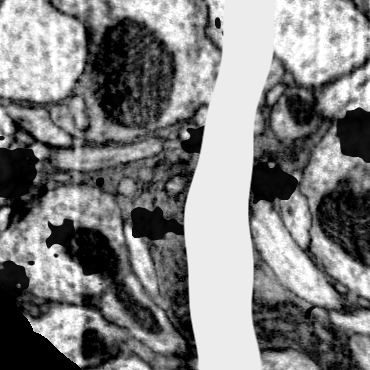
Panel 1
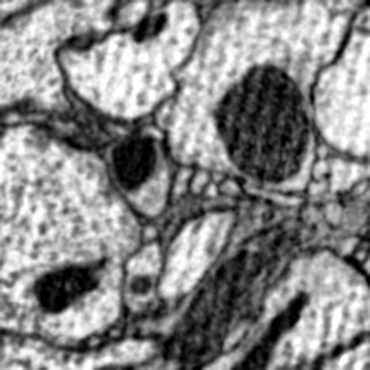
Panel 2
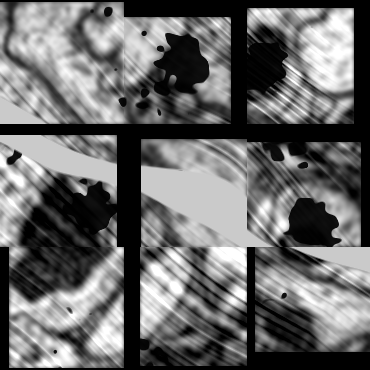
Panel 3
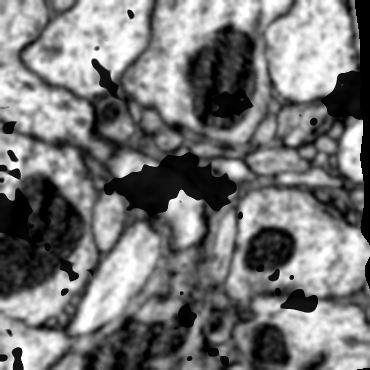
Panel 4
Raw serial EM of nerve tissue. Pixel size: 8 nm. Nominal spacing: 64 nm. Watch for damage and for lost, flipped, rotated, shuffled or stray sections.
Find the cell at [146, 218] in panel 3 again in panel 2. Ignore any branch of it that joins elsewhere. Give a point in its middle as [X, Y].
[142, 271]

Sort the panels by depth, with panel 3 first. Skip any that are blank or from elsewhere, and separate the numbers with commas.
3, 4, 1, 2

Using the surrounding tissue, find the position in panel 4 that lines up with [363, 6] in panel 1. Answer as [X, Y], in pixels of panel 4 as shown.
[38, 20]

